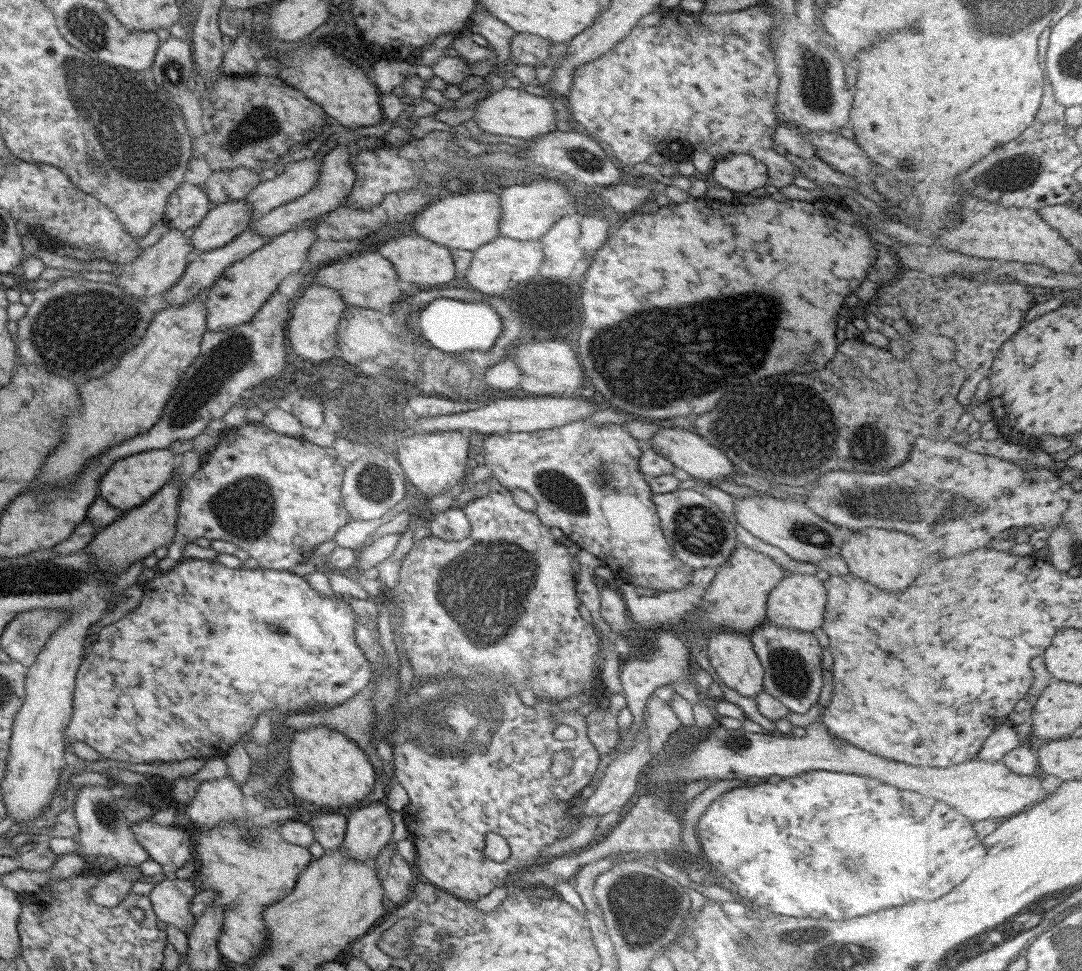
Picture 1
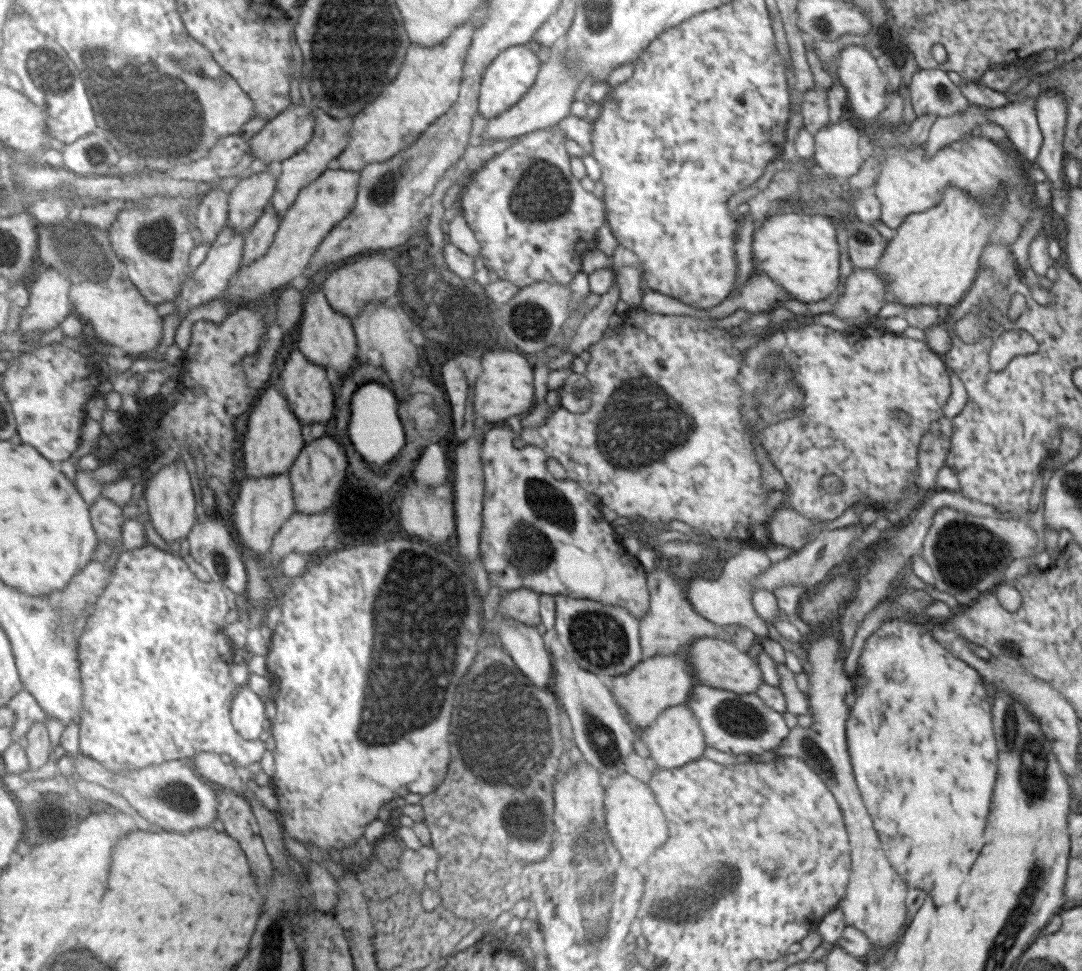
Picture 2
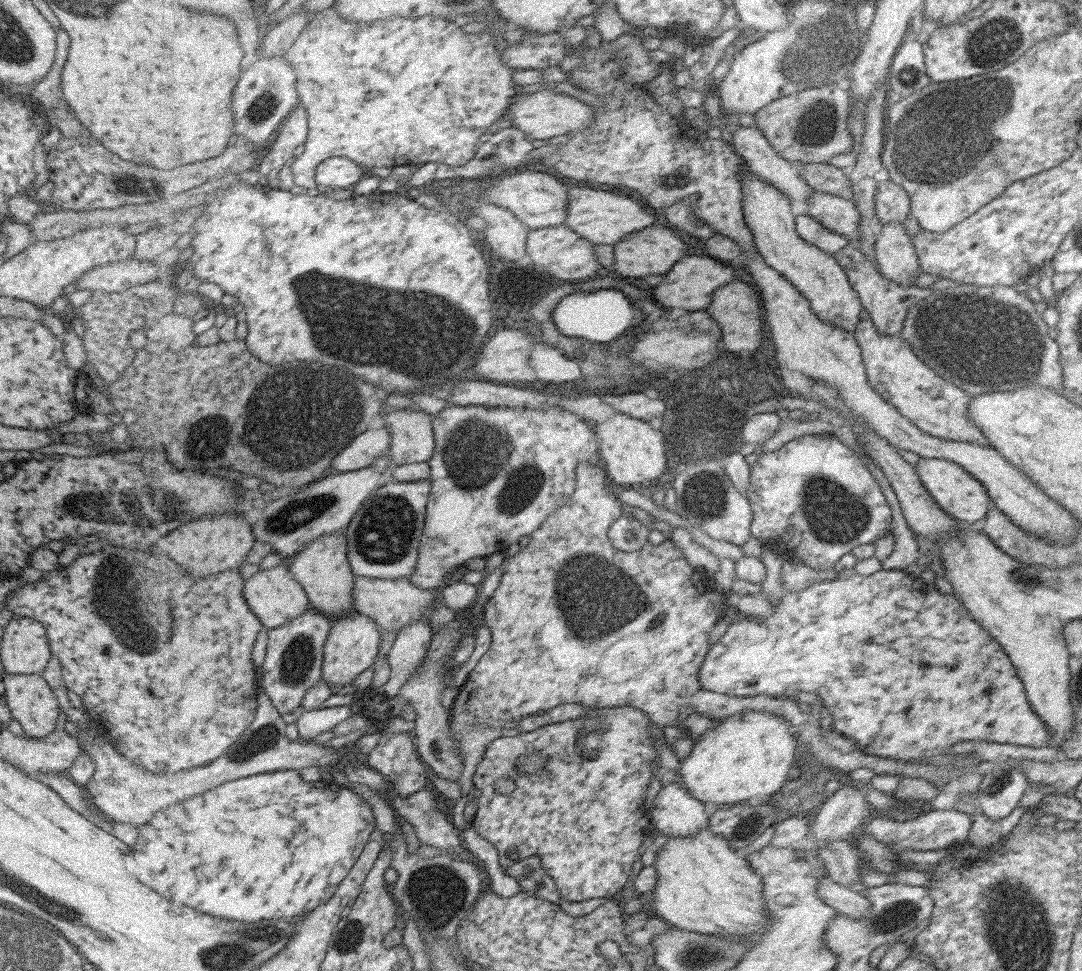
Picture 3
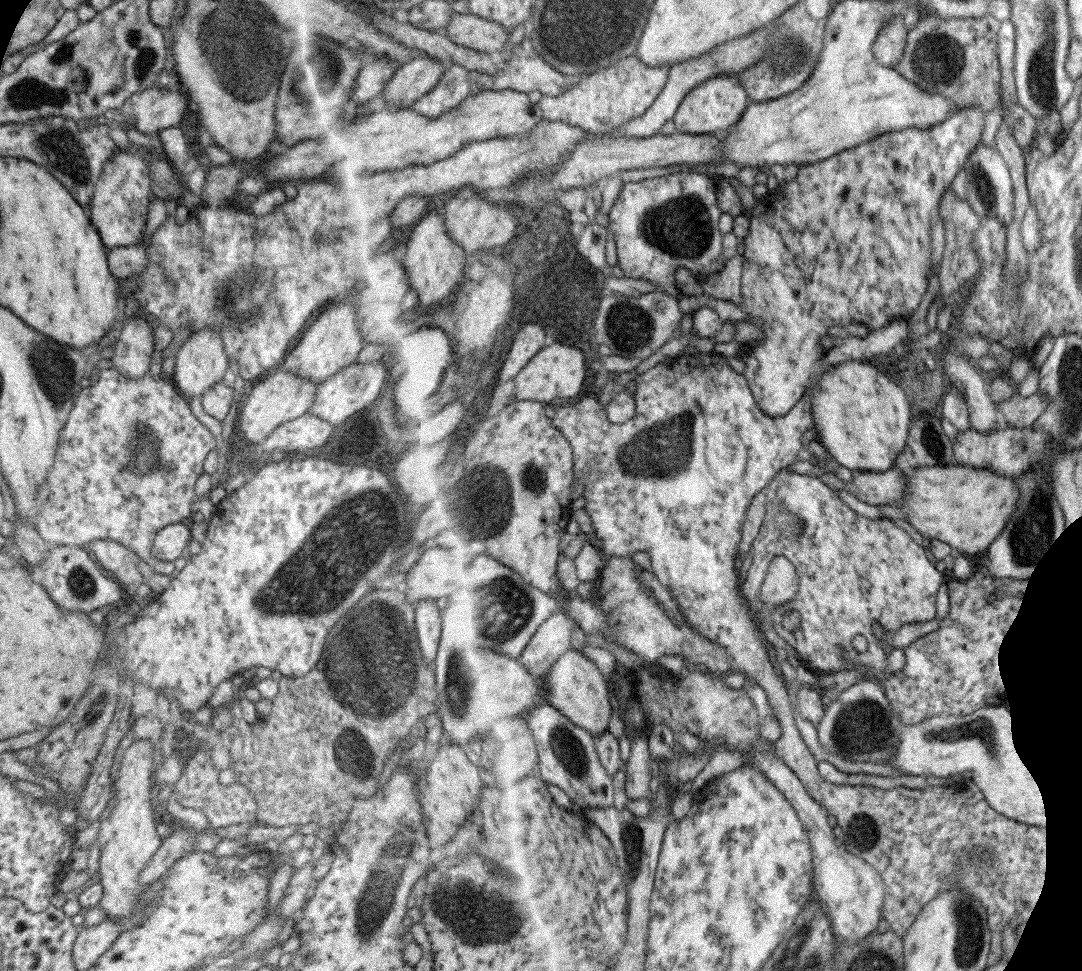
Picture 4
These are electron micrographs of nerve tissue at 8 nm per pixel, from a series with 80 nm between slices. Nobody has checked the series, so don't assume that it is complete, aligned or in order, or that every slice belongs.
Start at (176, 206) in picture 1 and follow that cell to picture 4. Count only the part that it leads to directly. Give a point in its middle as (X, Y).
(435, 14)

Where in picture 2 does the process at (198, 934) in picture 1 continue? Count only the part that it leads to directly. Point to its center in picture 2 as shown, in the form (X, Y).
(945, 130)

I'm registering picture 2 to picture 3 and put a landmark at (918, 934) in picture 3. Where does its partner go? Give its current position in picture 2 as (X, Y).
(964, 80)

